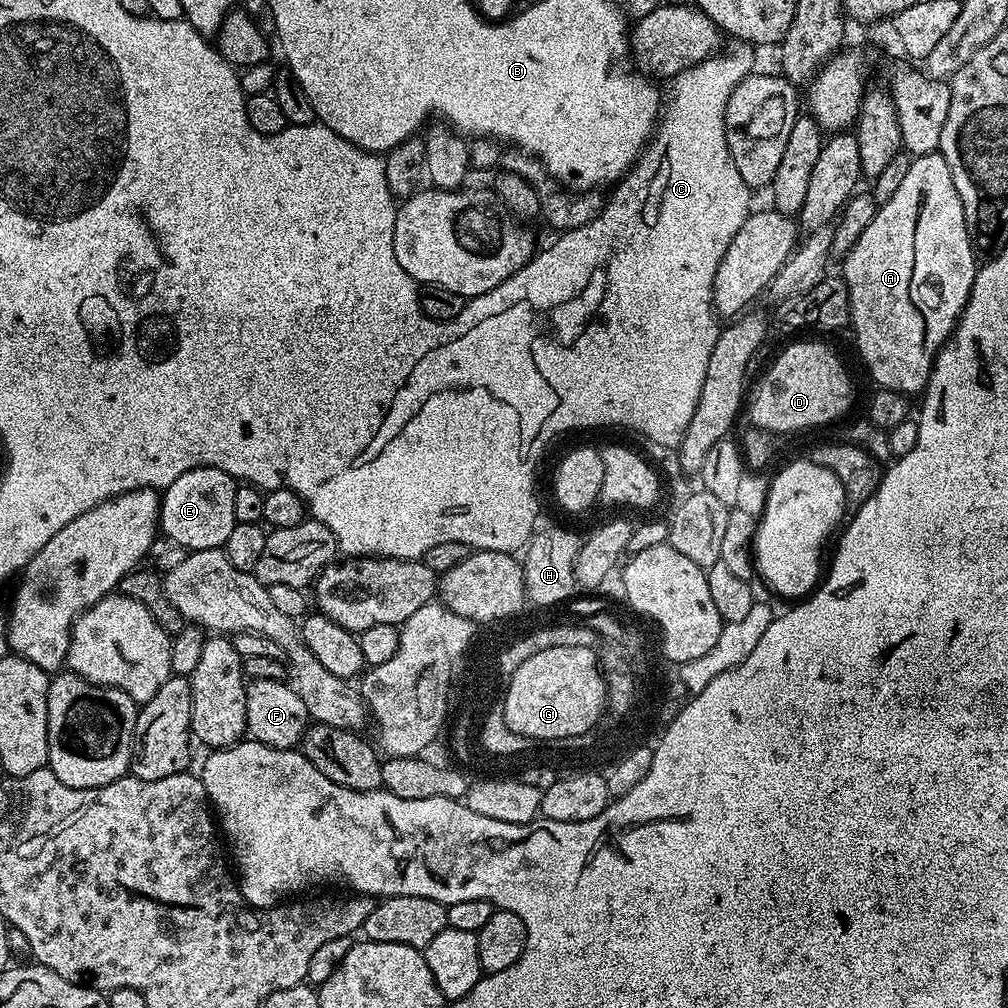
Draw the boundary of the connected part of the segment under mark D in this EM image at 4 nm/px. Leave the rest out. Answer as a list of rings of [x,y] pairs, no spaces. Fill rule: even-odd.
[[[804,340],[801,344],[792,344],[788,349],[785,350],[784,353],[781,354],[780,357],[777,358],[776,361],[773,362],[772,365],[768,368],[768,373],[765,374],[764,377],[761,378],[760,381],[756,384],[756,389],[751,389],[750,395],[746,400],[746,416],[748,412],[748,416],[753,420],[755,427],[762,432],[775,432],[777,434],[785,434],[784,432],[800,432],[803,428],[816,428],[819,424],[828,424],[831,420],[836,420],[840,415],[843,414],[844,411],[848,408],[848,403],[852,400],[852,384],[848,381],[848,372],[844,369],[844,364],[839,360],[838,357],[835,356],[834,353],[831,352],[830,349],[827,348],[824,344],[815,344],[812,340]]]

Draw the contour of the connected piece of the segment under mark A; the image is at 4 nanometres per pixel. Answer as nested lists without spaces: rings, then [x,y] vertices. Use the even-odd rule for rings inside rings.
[[[938,150],[912,156],[906,179],[890,202],[877,207],[874,218],[843,257],[842,279],[848,287],[848,320],[856,331],[856,348],[872,375],[873,385],[903,392],[912,398],[923,393],[936,361],[936,353],[952,336],[956,321],[970,298],[978,256],[968,233],[962,198],[954,187],[954,174]]]

